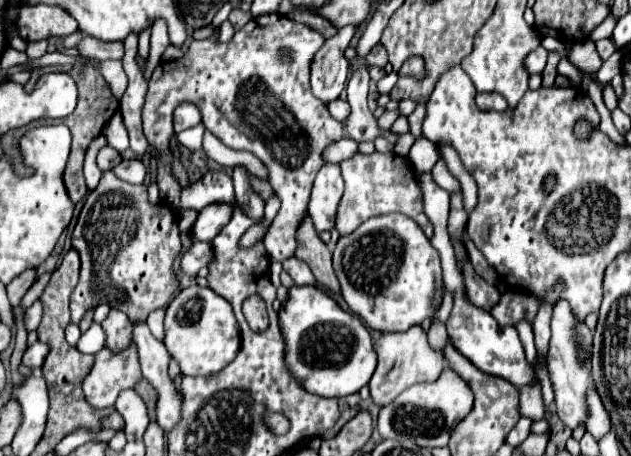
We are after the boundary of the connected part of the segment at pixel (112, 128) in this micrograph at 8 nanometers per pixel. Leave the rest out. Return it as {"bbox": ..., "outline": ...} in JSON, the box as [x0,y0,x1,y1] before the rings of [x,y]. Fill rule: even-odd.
{"bbox":[102,113,128,153],"outline":[[[116,113],[104,127],[102,135],[108,139],[108,145],[112,145],[116,151],[124,153],[128,149],[128,131],[124,127],[124,121],[122,121],[122,115]]]}

